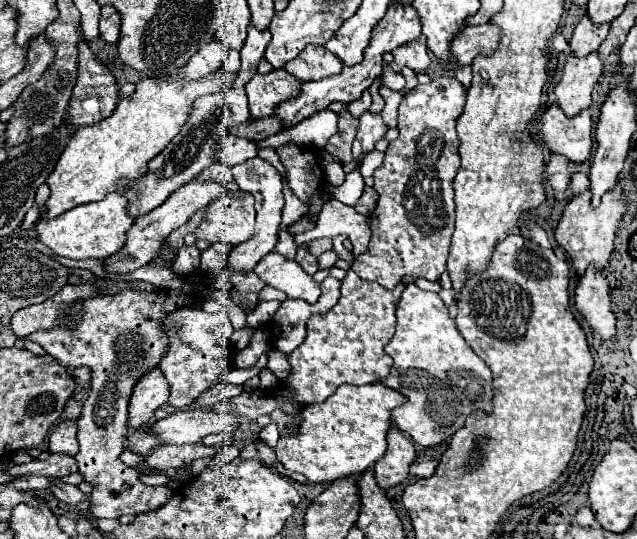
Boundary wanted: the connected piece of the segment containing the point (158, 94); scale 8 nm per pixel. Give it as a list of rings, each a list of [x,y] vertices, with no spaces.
[[[223,67],[203,79],[159,79],[143,77],[131,97],[121,97],[115,111],[93,127],[77,129],[65,145],[53,173],[49,175],[51,197],[45,203],[47,217],[57,217],[63,211],[89,201],[101,201],[107,193],[121,191],[131,179],[147,173],[147,161],[161,153],[169,141],[181,131],[189,119],[189,111],[197,97],[217,93],[235,81],[235,73]]]

